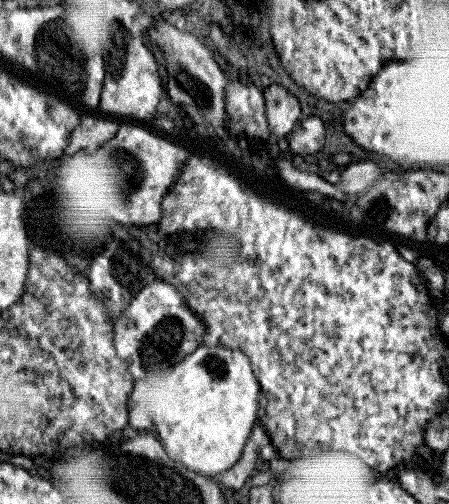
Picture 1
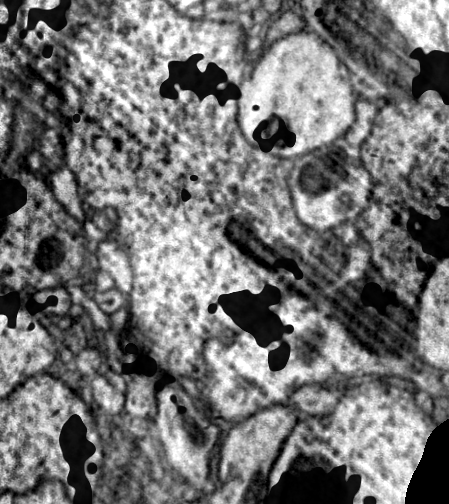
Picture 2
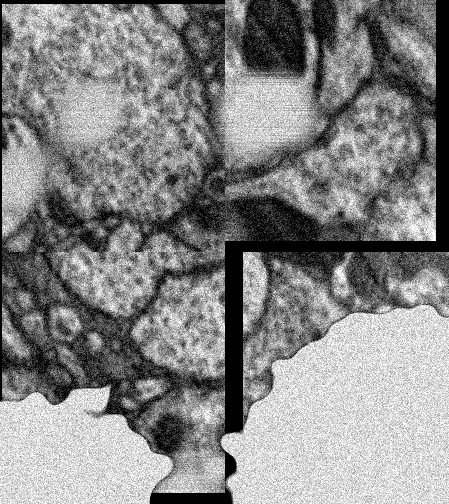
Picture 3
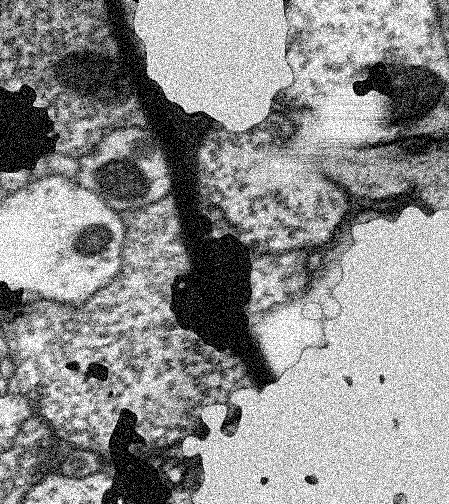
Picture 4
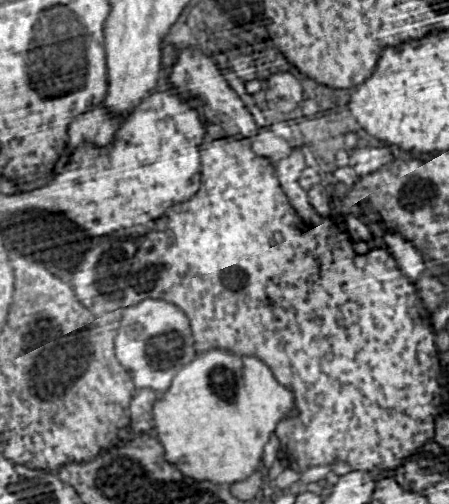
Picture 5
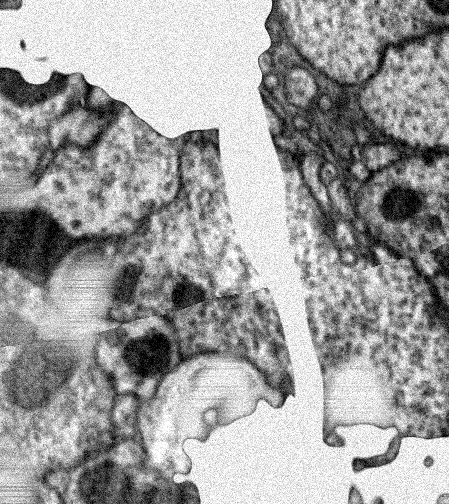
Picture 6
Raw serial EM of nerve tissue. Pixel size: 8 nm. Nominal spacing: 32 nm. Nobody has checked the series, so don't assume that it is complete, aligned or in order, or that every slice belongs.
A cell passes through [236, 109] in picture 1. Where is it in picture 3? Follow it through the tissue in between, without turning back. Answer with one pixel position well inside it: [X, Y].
[33, 324]

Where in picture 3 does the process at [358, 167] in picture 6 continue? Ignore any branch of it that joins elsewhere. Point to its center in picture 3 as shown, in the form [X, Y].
[129, 404]

